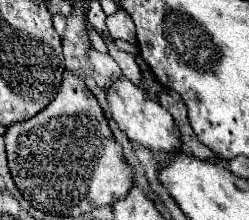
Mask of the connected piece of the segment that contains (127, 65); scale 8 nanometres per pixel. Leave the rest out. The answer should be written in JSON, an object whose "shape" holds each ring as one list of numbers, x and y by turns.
{"shape":[[102,37,102,39,104,39,104,43,106,43,106,47,108,47,108,55,120,65,122,73,124,73,132,83,138,85,142,73,140,73,136,61,134,61,134,55,132,55,132,53,124,53,124,51,120,51,112,39,108,39,108,37]]}

